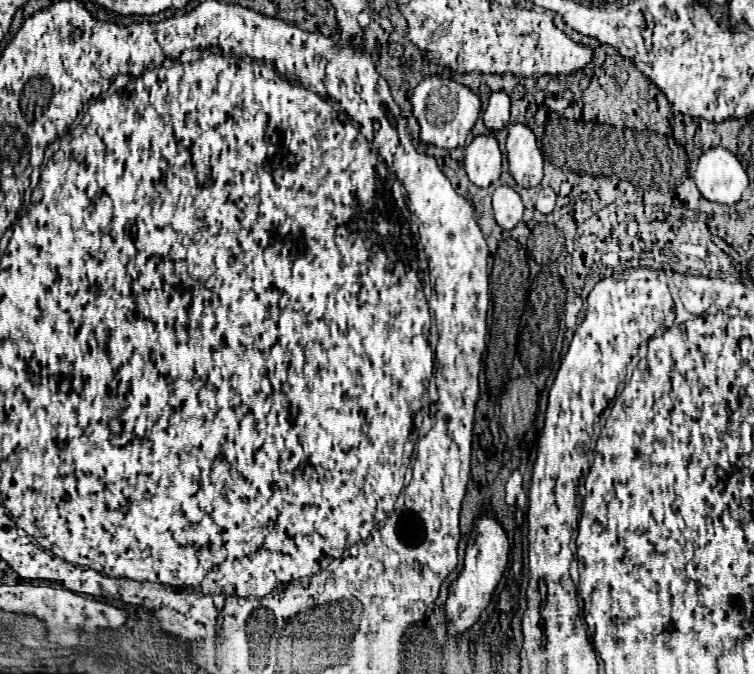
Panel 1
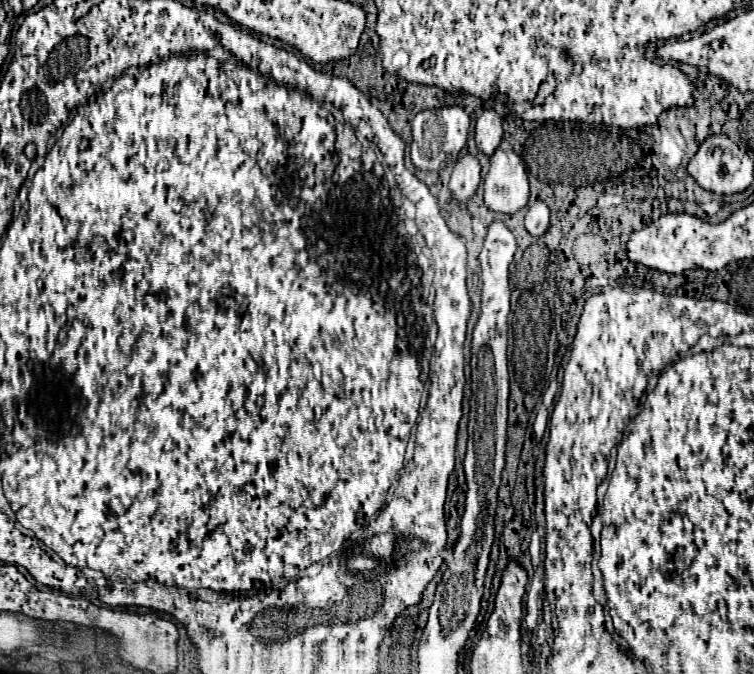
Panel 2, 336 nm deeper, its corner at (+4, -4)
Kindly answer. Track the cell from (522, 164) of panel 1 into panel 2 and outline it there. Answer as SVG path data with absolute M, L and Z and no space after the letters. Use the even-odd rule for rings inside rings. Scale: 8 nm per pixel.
M503 147L495 151L483 189L485 207L495 213L513 215L527 205L529 179L521 157L513 149Z

